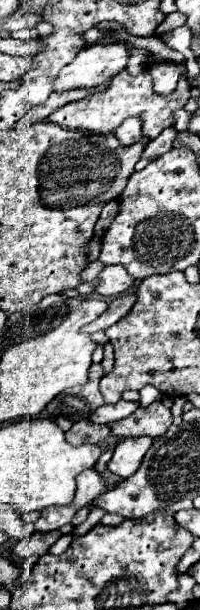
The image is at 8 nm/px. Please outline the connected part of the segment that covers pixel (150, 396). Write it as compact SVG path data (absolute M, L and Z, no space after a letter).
M147 384L147 386L143 386L141 390L139 390L140 406L149 406L151 402L155 402L155 400L159 400L161 398L161 392L155 388L155 386L151 386L151 384Z

